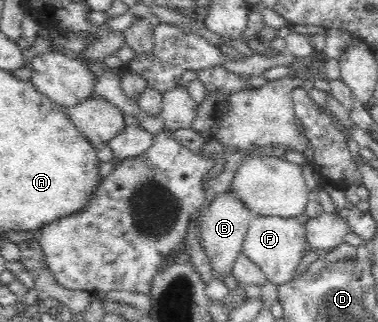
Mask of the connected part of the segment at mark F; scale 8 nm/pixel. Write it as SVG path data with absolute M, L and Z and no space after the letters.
M256 215L249 224L242 253L259 266L271 284L279 287L292 280L295 269L306 255L307 247L304 225L299 223L297 217Z

